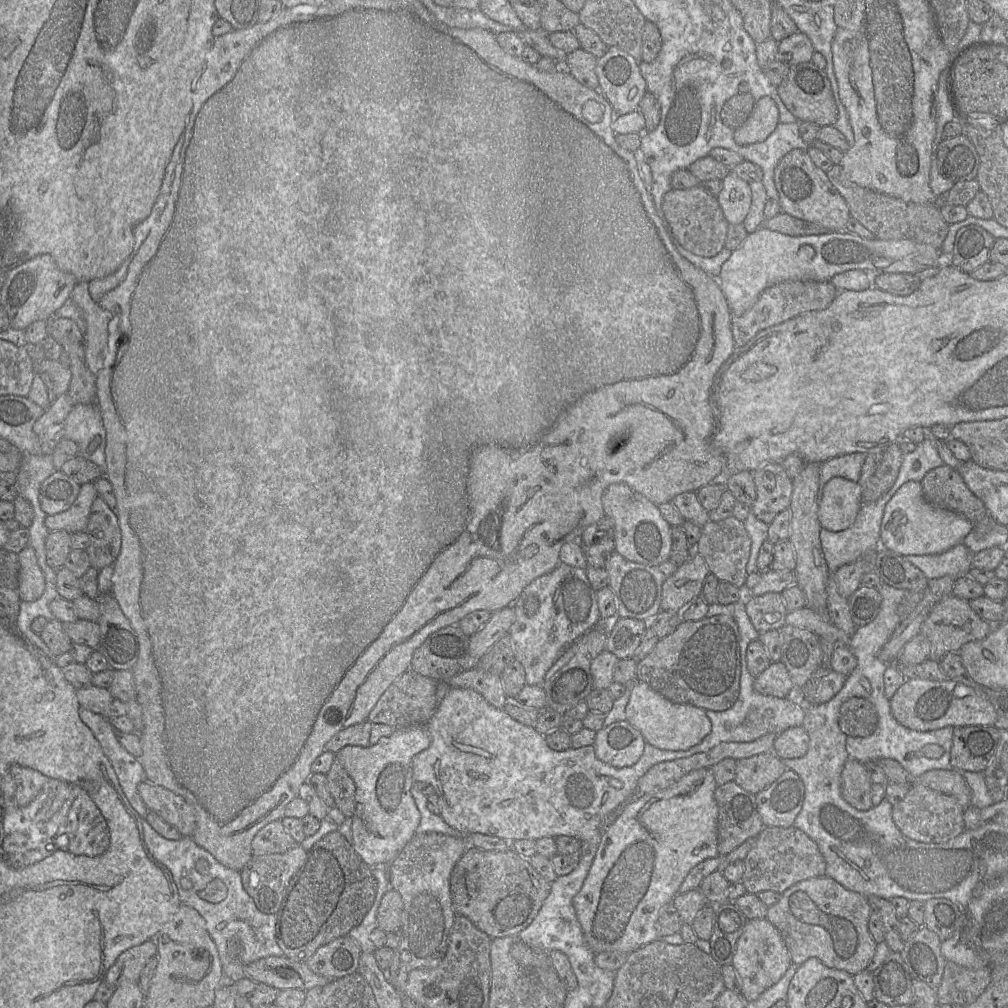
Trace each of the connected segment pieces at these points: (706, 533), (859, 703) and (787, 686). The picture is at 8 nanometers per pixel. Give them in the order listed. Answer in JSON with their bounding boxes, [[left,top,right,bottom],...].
[[694,516,751,588],[838,698,877,737],[754,661,793,698]]

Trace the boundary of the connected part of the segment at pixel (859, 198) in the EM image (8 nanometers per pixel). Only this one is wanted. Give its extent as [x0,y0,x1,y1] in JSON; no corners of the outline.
[826,164,949,249]

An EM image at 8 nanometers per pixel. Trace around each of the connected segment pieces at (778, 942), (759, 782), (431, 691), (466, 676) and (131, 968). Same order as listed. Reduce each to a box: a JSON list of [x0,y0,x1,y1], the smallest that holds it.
[[731,919,792,1002],[734,752,787,795],[367,670,439,729],[447,668,507,709],[105,939,157,988]]

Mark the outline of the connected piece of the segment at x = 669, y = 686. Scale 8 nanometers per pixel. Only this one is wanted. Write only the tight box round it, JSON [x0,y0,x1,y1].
[636,615,741,711]

